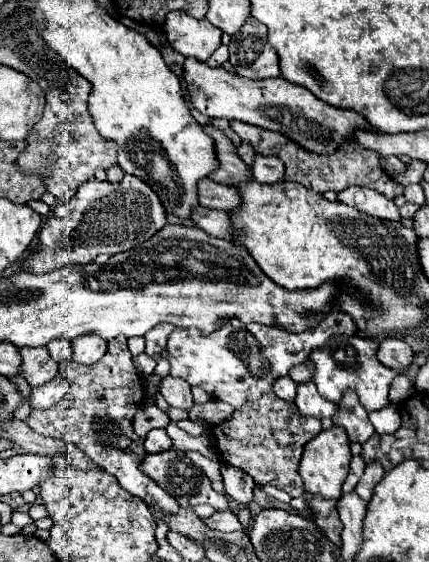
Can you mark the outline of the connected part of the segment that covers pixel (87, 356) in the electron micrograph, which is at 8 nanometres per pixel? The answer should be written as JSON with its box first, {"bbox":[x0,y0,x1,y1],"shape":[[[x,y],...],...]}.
{"bbox":[73,335,107,365],"shape":[[[83,335],[73,341],[73,359],[81,365],[97,363],[107,351],[107,343],[97,335]]]}

